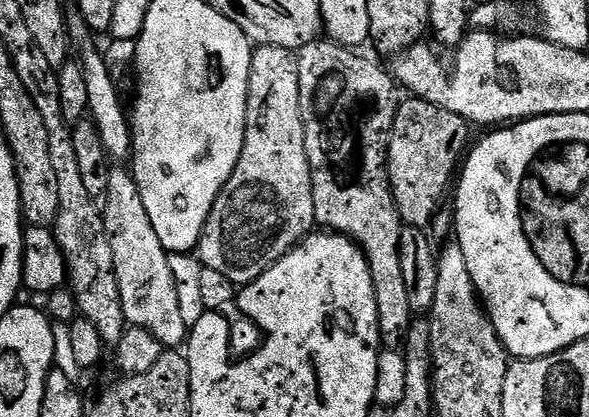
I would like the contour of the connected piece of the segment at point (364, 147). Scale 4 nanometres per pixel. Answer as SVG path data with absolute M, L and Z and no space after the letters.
M327 39L312 41L296 53L306 159L312 172L314 215L321 230L341 233L356 242L363 251L374 281L374 299L378 299L378 327L383 348L403 350L414 314L410 299L406 296L406 282L402 279L402 222L388 182L388 136L394 127L394 115L401 98L396 97L398 82L391 72L385 66L383 69L370 58L360 55L359 52L345 49Z

